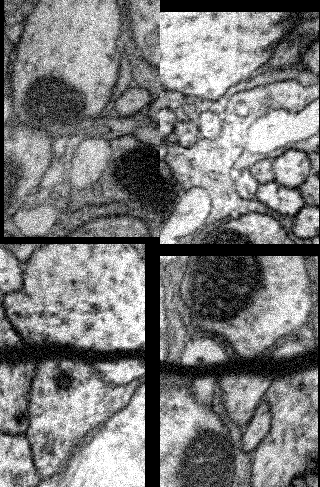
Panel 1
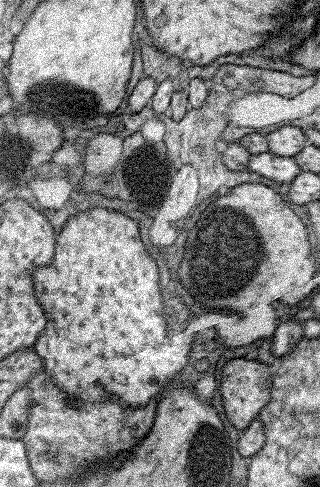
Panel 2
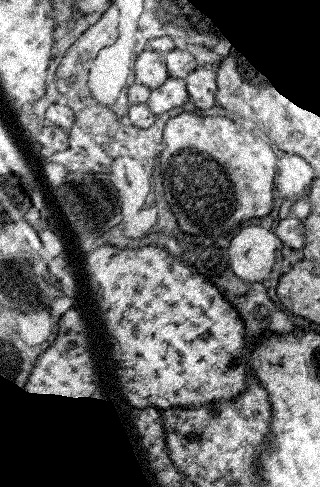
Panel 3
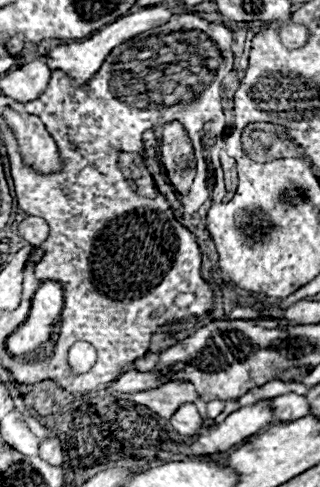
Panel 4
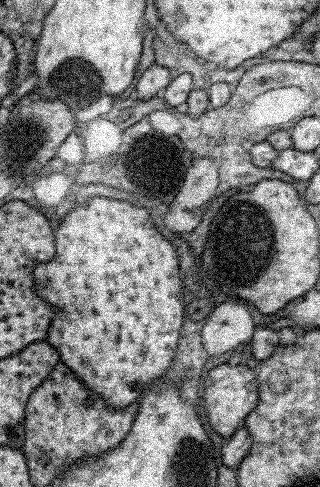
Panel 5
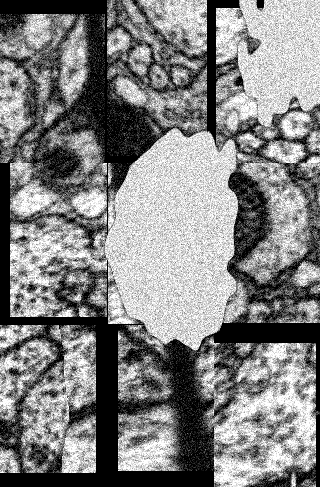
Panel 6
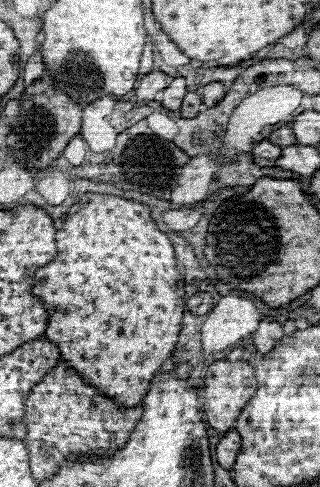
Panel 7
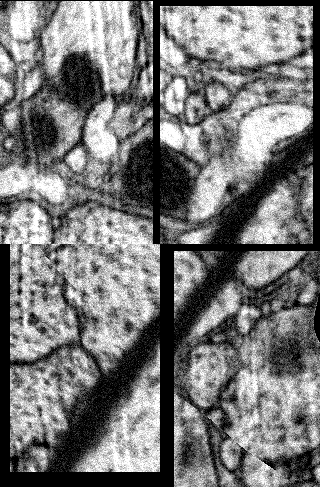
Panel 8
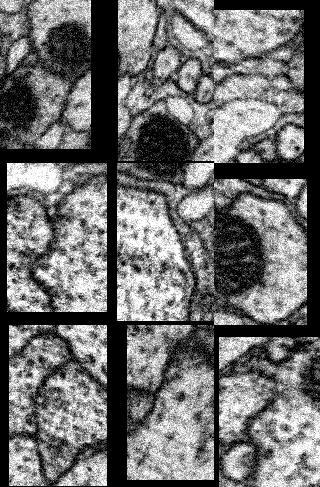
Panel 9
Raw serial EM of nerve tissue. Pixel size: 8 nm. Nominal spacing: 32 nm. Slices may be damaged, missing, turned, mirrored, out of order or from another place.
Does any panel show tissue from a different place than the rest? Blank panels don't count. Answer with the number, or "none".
4

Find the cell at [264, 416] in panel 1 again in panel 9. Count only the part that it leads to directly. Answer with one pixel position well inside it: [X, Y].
[238, 463]

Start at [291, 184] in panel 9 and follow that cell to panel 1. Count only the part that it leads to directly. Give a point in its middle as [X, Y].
[284, 201]

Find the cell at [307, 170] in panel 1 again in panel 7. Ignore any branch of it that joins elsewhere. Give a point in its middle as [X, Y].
[309, 127]

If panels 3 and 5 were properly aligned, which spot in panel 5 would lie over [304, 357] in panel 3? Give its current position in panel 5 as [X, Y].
[177, 434]

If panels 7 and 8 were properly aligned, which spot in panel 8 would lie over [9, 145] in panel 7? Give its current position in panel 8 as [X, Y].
[6, 148]

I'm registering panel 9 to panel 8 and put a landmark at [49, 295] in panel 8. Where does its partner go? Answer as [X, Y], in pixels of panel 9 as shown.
[18, 279]

